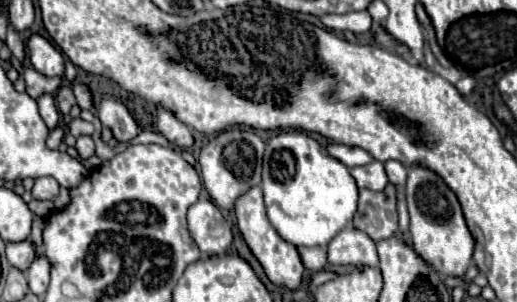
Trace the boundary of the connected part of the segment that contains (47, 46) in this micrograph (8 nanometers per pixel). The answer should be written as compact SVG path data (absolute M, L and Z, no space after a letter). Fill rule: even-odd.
M33 33L27 41L27 47L29 47L29 55L31 55L31 67L37 73L41 73L45 77L63 75L63 71L65 71L63 55L45 37L41 37L39 33Z

